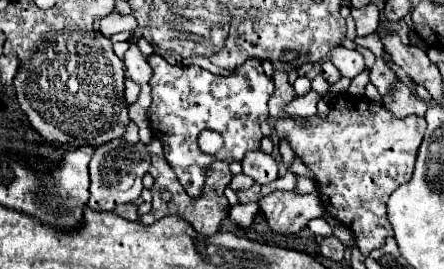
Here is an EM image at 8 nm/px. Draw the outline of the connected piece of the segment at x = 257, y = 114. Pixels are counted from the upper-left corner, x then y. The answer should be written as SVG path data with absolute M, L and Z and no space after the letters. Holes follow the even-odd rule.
M151 54L147 58L153 68L149 80L153 90L153 102L147 108L149 126L153 136L163 144L167 162L175 170L179 182L191 198L197 198L203 188L205 168L213 160L243 160L245 152L257 150L261 146L263 134L259 124L269 118L267 102L275 92L275 82L263 72L259 60L245 60L229 76L217 76L197 65L173 66L163 56ZM201 130L215 130L223 136L225 146L217 154L205 154L197 146L197 136Z

